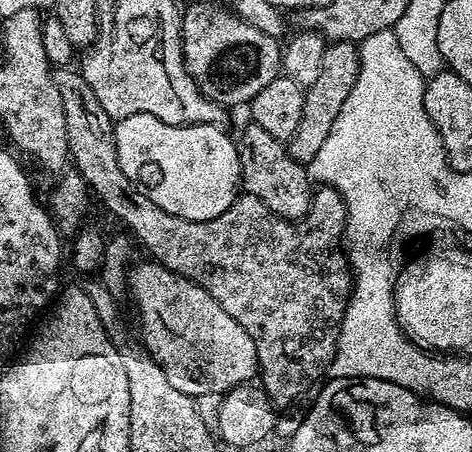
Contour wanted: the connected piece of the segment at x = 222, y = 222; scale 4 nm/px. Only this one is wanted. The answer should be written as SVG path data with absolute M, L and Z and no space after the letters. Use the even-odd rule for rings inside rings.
M55 68L51 71L51 79L57 88L57 92L61 96L61 104L65 112L65 124L67 125L67 153L70 161L75 162L74 169L85 180L88 191L92 195L99 197L99 202L116 218L119 222L124 222L126 229L136 243L139 242L148 250L150 257L156 262L160 262L165 268L169 268L178 274L184 274L190 282L197 283L201 288L205 288L205 292L209 292L209 296L213 296L213 300L217 300L217 304L221 304L221 308L225 308L225 312L229 312L229 316L233 316L233 320L237 320L237 324L241 324L241 328L245 328L245 332L249 332L249 340L253 340L253 344L257 348L257 360L259 361L258 381L261 383L263 390L269 396L271 405L276 408L282 406L291 406L322 374L326 375L331 368L331 361L335 355L337 348L337 340L339 339L339 329L343 323L345 316L345 308L351 299L351 287L353 285L353 275L351 272L351 264L347 261L345 253L345 239L343 237L343 229L347 226L347 209L343 203L343 198L331 186L320 185L314 191L311 199L311 206L307 209L307 213L302 218L294 220L289 218L281 218L269 208L265 208L265 204L261 204L261 200L257 200L257 196L243 192L236 197L233 204L229 204L229 208L225 208L225 212L221 212L221 216L217 216L213 220L185 220L181 216L173 216L169 212L165 212L165 208L157 208L157 204L153 204L135 189L135 185L125 176L125 172L121 172L121 164L117 160L117 144L115 143L115 122L105 112L105 108L101 108L97 96L93 96L93 88L89 88L89 84L83 78L82 73L75 68Z

